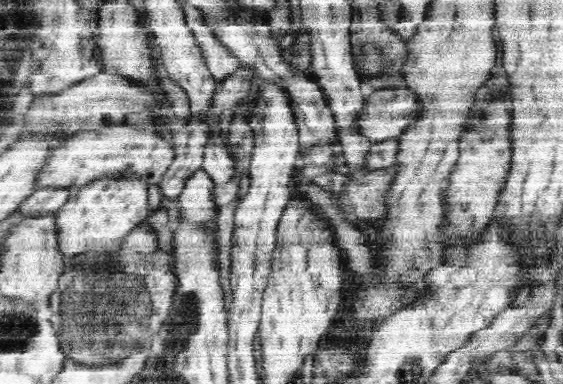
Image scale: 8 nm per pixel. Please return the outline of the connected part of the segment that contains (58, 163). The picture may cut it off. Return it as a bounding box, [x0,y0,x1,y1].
[32,124,173,195]

